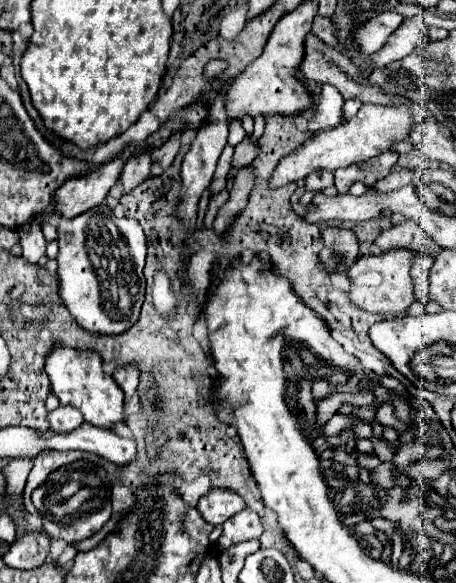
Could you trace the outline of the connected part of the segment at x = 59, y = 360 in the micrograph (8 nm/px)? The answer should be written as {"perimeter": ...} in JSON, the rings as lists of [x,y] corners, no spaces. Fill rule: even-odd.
{"perimeter":[[[58,344],[58,348],[52,348],[50,356],[46,356],[46,374],[52,382],[52,392],[58,396],[60,404],[70,404],[78,408],[86,422],[100,428],[110,428],[114,422],[122,422],[124,394],[114,382],[114,378],[102,370],[102,356],[94,350],[76,350],[60,346],[62,344]]]}

